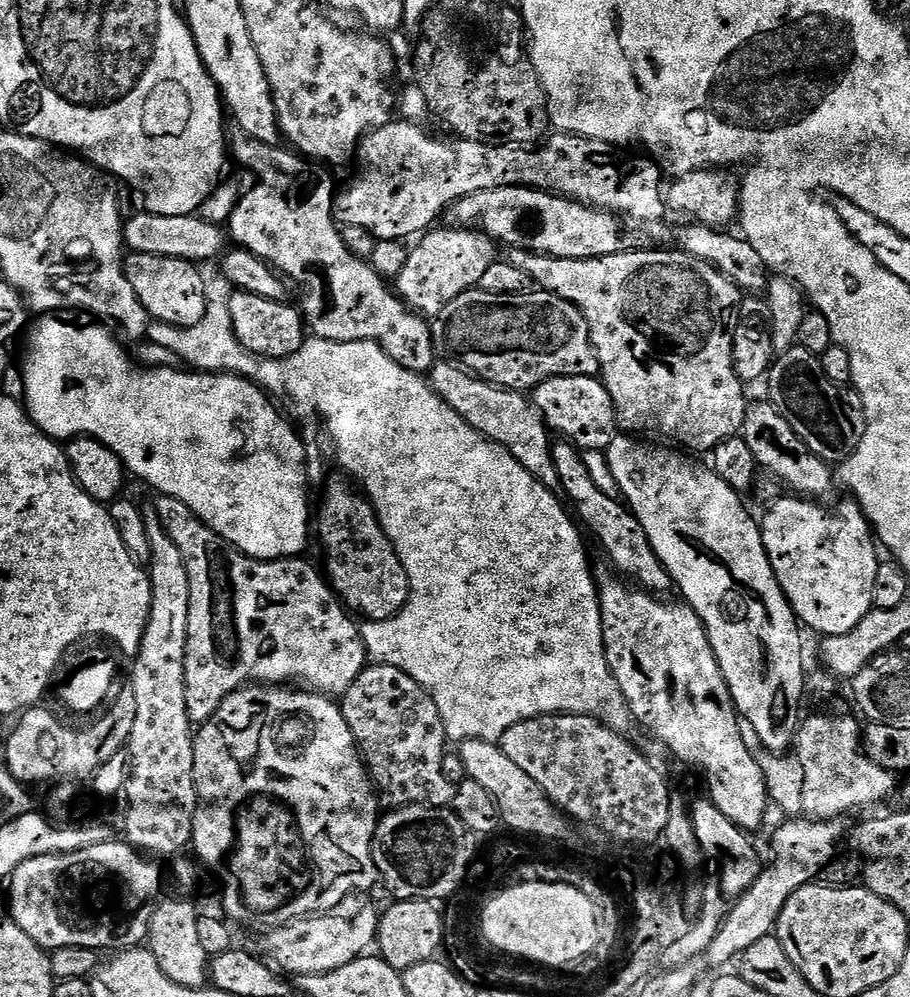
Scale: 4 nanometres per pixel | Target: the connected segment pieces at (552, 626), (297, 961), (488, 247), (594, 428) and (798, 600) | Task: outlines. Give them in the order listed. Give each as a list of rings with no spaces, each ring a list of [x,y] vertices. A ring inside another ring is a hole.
[[[216,302],[209,303],[206,314],[202,318],[202,322],[198,322],[189,328],[179,328],[173,324],[161,324],[152,322],[148,325],[147,339],[153,340],[160,348],[165,348],[168,352],[173,352],[180,361],[189,369],[199,370],[202,372],[229,372],[231,376],[245,376],[248,380],[253,380],[255,384],[259,384],[261,388],[269,393],[276,394],[276,391],[284,384],[284,392],[288,395],[290,403],[296,407],[296,412],[302,419],[308,420],[317,412],[324,419],[324,428],[328,431],[328,436],[332,439],[332,448],[336,451],[336,460],[345,468],[347,475],[353,481],[360,480],[359,487],[365,496],[371,500],[376,507],[376,517],[380,520],[380,524],[386,530],[386,534],[390,538],[390,542],[394,546],[394,550],[398,554],[398,558],[402,562],[402,566],[408,575],[408,602],[404,605],[403,610],[398,615],[390,617],[389,620],[373,620],[364,622],[359,625],[360,636],[364,639],[364,651],[369,661],[377,664],[385,664],[386,666],[398,666],[398,670],[402,670],[406,674],[410,674],[410,678],[414,678],[414,682],[418,682],[425,690],[434,698],[434,706],[438,706],[438,714],[442,714],[444,719],[444,729],[448,735],[449,741],[463,742],[466,740],[491,740],[498,742],[502,738],[502,734],[506,734],[506,730],[510,730],[510,726],[514,726],[523,720],[529,720],[535,716],[596,716],[600,714],[607,704],[612,704],[618,700],[620,691],[612,677],[610,666],[606,662],[606,650],[604,649],[604,639],[602,638],[602,614],[600,613],[600,596],[596,593],[596,577],[594,575],[593,565],[588,565],[588,552],[584,549],[584,540],[580,537],[581,529],[578,527],[577,521],[570,515],[569,509],[560,505],[561,497],[557,495],[553,489],[546,487],[542,482],[538,482],[538,478],[534,478],[534,474],[530,474],[530,470],[526,470],[526,466],[522,466],[522,462],[518,462],[506,449],[500,444],[496,444],[493,440],[488,440],[478,430],[474,430],[464,421],[442,398],[432,389],[431,383],[423,375],[406,370],[398,362],[394,362],[394,358],[390,358],[390,354],[386,354],[386,350],[382,350],[380,344],[375,344],[373,340],[359,340],[358,342],[334,342],[333,340],[317,340],[315,338],[305,339],[304,344],[296,351],[293,356],[287,356],[284,360],[266,360],[253,354],[250,350],[246,350],[246,346],[242,346],[242,342],[238,342],[238,338],[232,329],[232,319],[230,318],[230,310],[227,303]]]
[[[349,897],[333,913],[292,921],[271,929],[264,940],[264,948],[275,965],[287,975],[309,976],[329,973],[365,955],[375,943],[379,924],[379,909],[366,902],[365,897]]]
[[[436,226],[423,233],[415,241],[416,249],[413,247],[406,258],[406,266],[394,277],[394,288],[401,300],[414,312],[420,313],[425,318],[435,318],[439,316],[454,298],[458,298],[463,292],[470,292],[479,285],[482,274],[490,270],[490,266],[498,259],[497,241],[493,240],[487,232],[483,230],[473,230],[471,227],[458,228],[455,226]]]
[[[559,376],[534,390],[534,403],[549,429],[584,452],[605,453],[618,433],[614,402],[603,379],[594,376]]]
[[[786,494],[773,499],[772,509],[765,514],[764,520],[762,518],[759,521],[761,538],[769,556],[770,566],[776,571],[778,582],[792,604],[797,621],[805,629],[813,628],[814,631],[820,632],[821,637],[847,636],[874,608],[874,574],[878,574],[878,566],[882,560],[881,557],[876,557],[878,544],[874,539],[872,525],[864,517],[855,499],[847,499],[831,512],[815,499]]]

